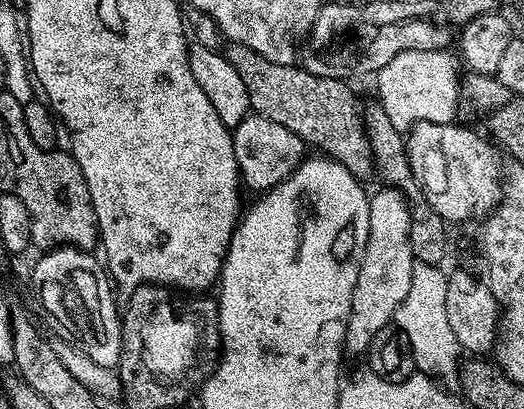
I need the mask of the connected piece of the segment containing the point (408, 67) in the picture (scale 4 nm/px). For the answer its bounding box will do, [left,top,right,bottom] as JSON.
[376,49,460,129]

